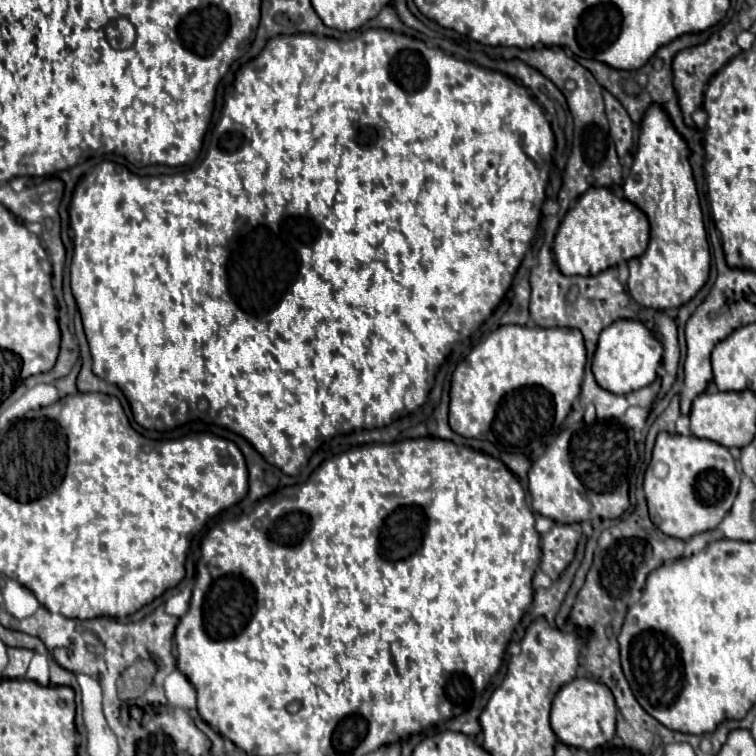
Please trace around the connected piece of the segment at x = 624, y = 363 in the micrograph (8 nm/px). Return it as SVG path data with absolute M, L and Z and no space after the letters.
M616 320L600 334L598 348L592 360L596 382L614 394L628 394L640 390L656 380L656 370L662 362L662 344L640 320Z

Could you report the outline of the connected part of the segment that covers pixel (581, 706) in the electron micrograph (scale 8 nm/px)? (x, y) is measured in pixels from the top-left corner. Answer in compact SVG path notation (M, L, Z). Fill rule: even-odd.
M576 678L558 690L552 702L550 724L558 740L566 746L594 750L596 746L612 740L612 736L616 734L616 714L618 708L608 686L594 678Z

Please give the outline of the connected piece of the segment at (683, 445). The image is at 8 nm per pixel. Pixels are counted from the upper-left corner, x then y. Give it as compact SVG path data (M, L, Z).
M660 432L656 438L656 446L652 450L652 460L644 476L644 492L650 508L650 520L668 536L688 540L694 534L714 530L724 516L730 512L734 498L738 494L740 486L740 472L736 470L736 462L728 448L722 444L716 444L706 438L696 436L680 436L680 434L668 434Z

